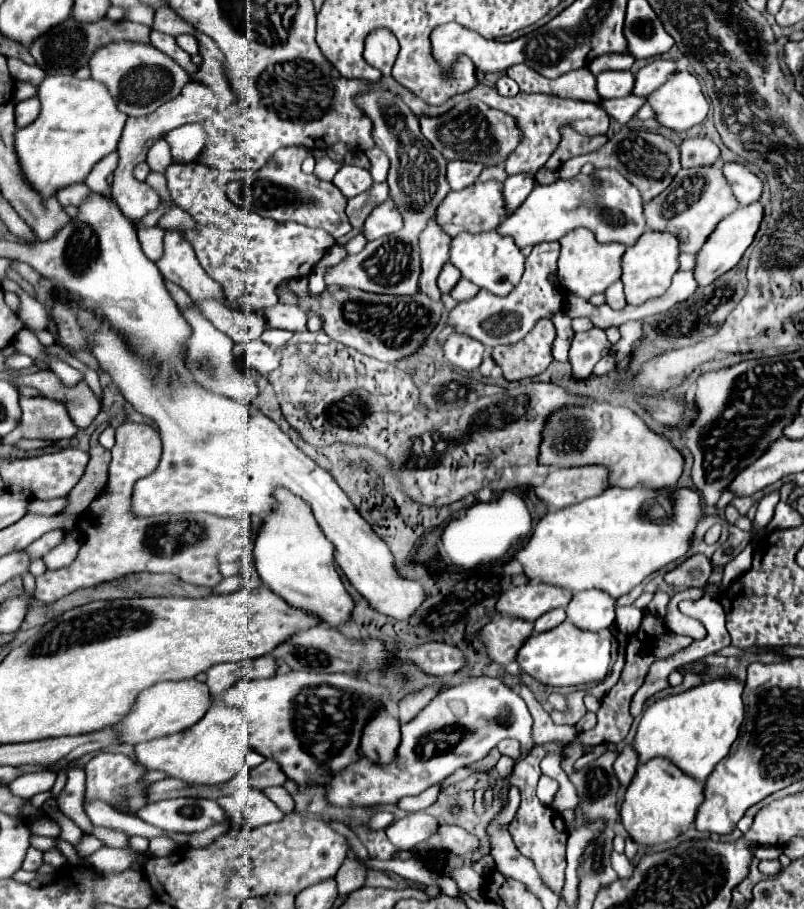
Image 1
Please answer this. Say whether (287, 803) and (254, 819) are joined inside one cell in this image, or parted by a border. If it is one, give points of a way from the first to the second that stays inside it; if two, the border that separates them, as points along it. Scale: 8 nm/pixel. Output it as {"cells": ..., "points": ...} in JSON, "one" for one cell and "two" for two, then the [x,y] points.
{"cells":"two","points":[[262,791],[284,814]]}

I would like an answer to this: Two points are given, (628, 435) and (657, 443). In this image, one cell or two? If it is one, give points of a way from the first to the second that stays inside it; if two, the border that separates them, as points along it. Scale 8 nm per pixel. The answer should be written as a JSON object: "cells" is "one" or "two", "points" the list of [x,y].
{"cells":"one","points":[[643,434]]}

